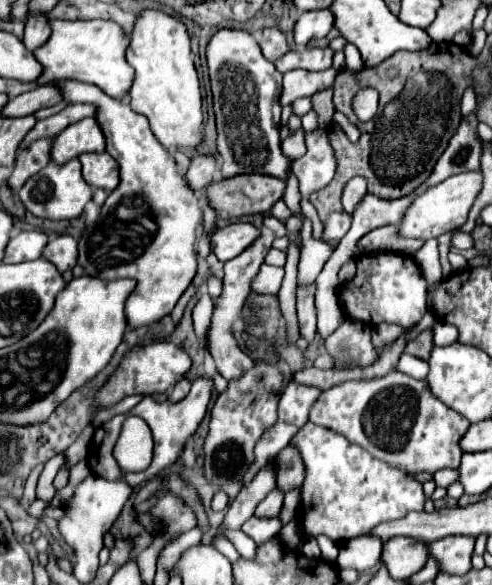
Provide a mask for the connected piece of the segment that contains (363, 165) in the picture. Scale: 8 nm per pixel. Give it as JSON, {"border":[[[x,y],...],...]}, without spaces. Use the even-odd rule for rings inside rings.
{"border":[[[459,46],[455,52],[443,52],[439,48],[427,48],[419,52],[399,50],[375,68],[363,68],[359,72],[341,70],[335,78],[333,104],[343,112],[351,124],[361,132],[357,142],[351,142],[339,124],[331,124],[327,138],[337,158],[337,172],[329,186],[311,194],[311,204],[317,208],[319,218],[325,220],[331,212],[343,210],[341,190],[353,176],[363,176],[369,182],[369,190],[381,198],[399,198],[411,194],[433,170],[435,162],[447,148],[449,138],[457,132],[461,122],[461,96],[471,78],[475,60]],[[417,78],[417,82],[415,82]],[[361,86],[373,86],[379,90],[379,112],[369,122],[359,122],[351,112],[351,98]],[[427,86],[429,96],[427,96]],[[411,94],[411,96],[409,96]]]}

